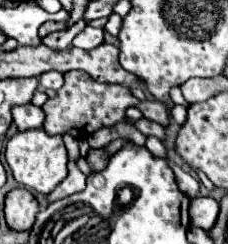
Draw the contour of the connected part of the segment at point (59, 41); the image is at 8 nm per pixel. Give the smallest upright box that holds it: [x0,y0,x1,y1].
[43,20,85,50]

